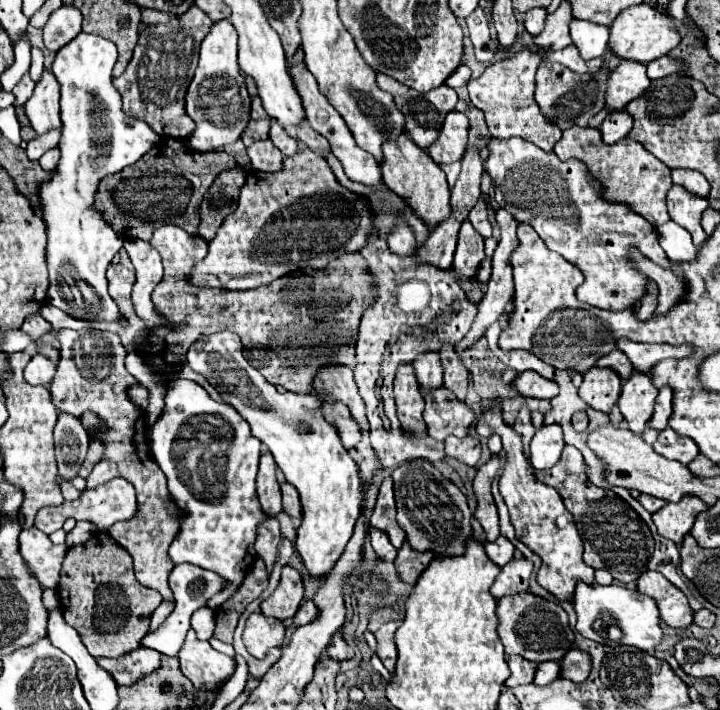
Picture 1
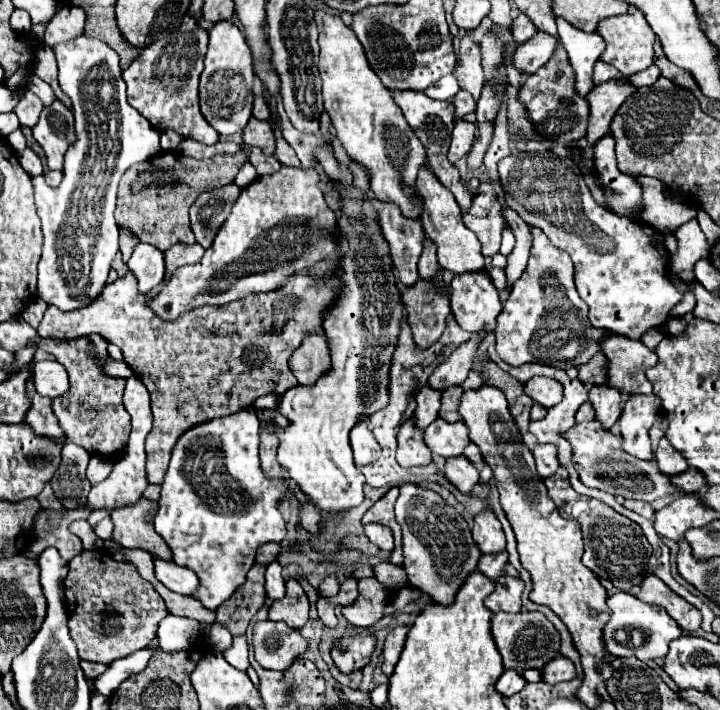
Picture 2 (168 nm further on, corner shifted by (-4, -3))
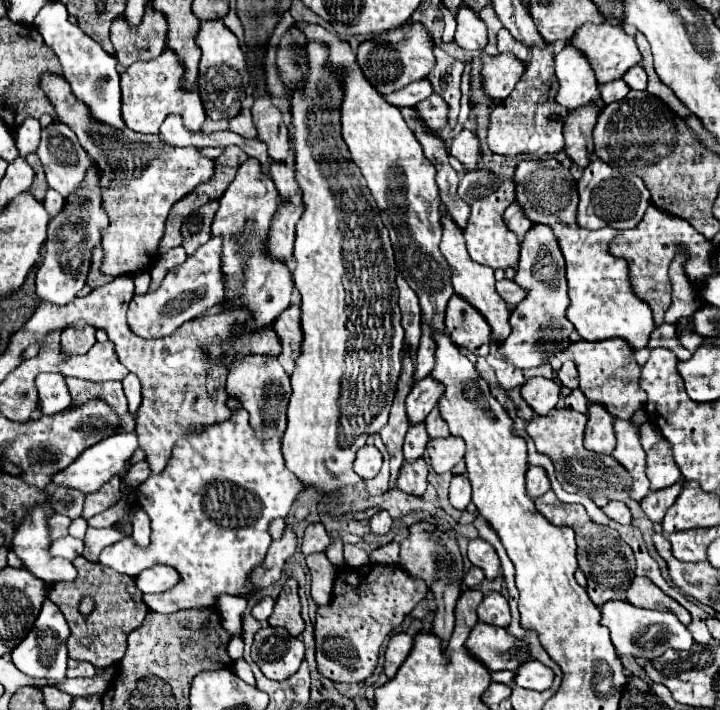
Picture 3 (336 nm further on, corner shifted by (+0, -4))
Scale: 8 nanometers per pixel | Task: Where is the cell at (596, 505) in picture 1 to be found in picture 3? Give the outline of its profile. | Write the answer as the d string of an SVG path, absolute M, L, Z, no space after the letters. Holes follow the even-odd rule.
M549 490L541 498L537 498L535 504L537 504L539 512L545 514L545 518L549 522L553 522L555 526L557 524L571 526L575 530L577 560L579 560L579 568L587 576L587 592L589 592L591 600L597 606L605 604L607 600L623 600L629 584L635 578L635 556L633 556L633 548L621 540L619 532L609 526L601 526L601 524L593 522L581 504L563 504L555 496L553 490Z

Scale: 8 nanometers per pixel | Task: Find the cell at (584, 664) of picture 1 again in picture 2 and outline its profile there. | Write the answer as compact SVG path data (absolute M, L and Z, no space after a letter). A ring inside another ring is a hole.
M555 657L555 661L549 661L541 671L543 671L543 681L547 681L549 685L557 685L561 681L569 681L575 677L575 667L565 657Z

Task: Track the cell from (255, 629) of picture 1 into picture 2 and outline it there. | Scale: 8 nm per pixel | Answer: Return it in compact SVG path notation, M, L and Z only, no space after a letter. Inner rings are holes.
M259 621L253 627L253 649L255 659L263 669L283 671L307 651L307 641L297 629L291 629L285 623Z

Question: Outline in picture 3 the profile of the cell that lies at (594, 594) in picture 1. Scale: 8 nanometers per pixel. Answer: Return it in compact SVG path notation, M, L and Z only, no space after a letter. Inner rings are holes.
M609 600L601 606L603 612L603 626L611 630L611 642L619 656L635 656L643 660L655 660L659 658L667 648L675 650L689 650L693 644L691 632L675 618L671 612L659 612L659 610L647 610L647 608L635 608L625 600Z

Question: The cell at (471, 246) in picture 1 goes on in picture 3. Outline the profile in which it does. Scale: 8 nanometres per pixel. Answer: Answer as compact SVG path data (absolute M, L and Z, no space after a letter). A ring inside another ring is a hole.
M453 294L447 304L447 316L445 326L449 330L449 336L455 344L465 346L467 350L487 356L491 350L491 326L483 318L483 314L471 306L465 298L459 294Z

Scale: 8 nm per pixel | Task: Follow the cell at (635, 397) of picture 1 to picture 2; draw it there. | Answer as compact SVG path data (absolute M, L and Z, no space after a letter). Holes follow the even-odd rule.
M633 395L623 405L619 417L619 429L623 437L625 453L639 459L653 459L653 447L649 439L649 427L661 415L659 397L655 395Z

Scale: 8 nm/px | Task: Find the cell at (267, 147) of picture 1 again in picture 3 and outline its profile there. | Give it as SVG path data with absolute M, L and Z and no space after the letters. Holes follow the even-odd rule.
M255 158L243 162L237 170L235 180L229 184L221 196L221 206L213 220L213 236L223 236L223 272L227 274L227 302L237 306L247 306L253 310L253 320L249 328L267 326L277 320L277 316L291 304L293 278L285 262L271 262L263 254L267 230L271 216L277 210L277 188L273 180L261 170Z

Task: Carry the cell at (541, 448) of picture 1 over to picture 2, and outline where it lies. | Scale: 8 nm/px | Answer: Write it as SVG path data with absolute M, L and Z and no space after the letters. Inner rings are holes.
M537 445L533 449L533 457L535 457L535 465L537 465L537 475L541 479L551 477L559 469L555 445Z

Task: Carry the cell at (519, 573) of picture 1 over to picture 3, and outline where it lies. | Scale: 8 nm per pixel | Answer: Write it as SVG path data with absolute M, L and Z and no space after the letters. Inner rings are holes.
M489 592L483 602L477 608L479 620L495 626L509 626L511 622L511 612L509 612L509 602L501 592Z

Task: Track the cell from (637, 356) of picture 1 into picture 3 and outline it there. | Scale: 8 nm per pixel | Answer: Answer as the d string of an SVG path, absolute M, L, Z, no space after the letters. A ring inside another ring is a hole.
M609 338L601 342L577 340L569 346L573 360L577 362L581 376L581 392L589 402L603 404L617 418L631 418L639 408L645 406L647 394L639 386L641 368L633 356L633 348L621 338Z

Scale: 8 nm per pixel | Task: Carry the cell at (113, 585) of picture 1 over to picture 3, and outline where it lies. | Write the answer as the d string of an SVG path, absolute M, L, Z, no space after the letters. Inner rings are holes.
M83 556L73 560L77 568L77 578L73 582L57 582L51 586L49 598L63 608L67 624L71 628L69 638L69 658L91 662L95 668L115 666L127 652L127 636L131 630L143 624L143 618L149 614L149 606L143 602L143 592L137 588L135 578L127 574L119 574L99 562L89 562ZM85 596L95 600L95 608L91 614L81 614L79 604Z

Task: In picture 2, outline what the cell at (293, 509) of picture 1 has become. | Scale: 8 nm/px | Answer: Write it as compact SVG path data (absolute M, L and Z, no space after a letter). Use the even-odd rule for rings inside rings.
M305 503L305 505L301 505L299 509L301 509L301 511L299 511L299 521L301 521L301 525L303 525L309 533L317 535L319 529L321 529L321 513L319 513L319 509L315 509L313 503Z

